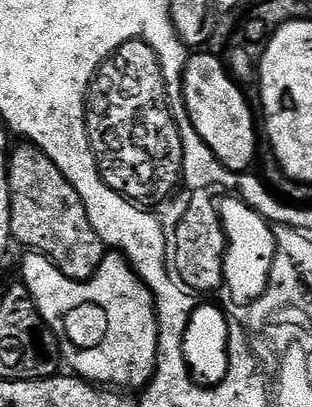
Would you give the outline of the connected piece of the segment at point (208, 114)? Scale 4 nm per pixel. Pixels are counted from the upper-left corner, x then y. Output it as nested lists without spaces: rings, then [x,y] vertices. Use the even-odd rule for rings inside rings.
[[[197,52],[197,54],[188,59],[185,64],[185,107],[187,108],[187,112],[191,116],[191,124],[195,124],[195,130],[199,132],[199,136],[203,136],[203,140],[207,144],[209,148],[211,148],[211,152],[215,155],[221,163],[225,165],[228,170],[232,170],[234,172],[245,172],[250,169],[249,166],[253,161],[257,158],[257,130],[259,134],[259,126],[253,123],[253,110],[249,107],[249,102],[245,99],[245,94],[240,90],[238,79],[234,78],[228,65],[224,61],[220,62],[219,59],[216,58],[213,54],[205,54],[209,52]]]

